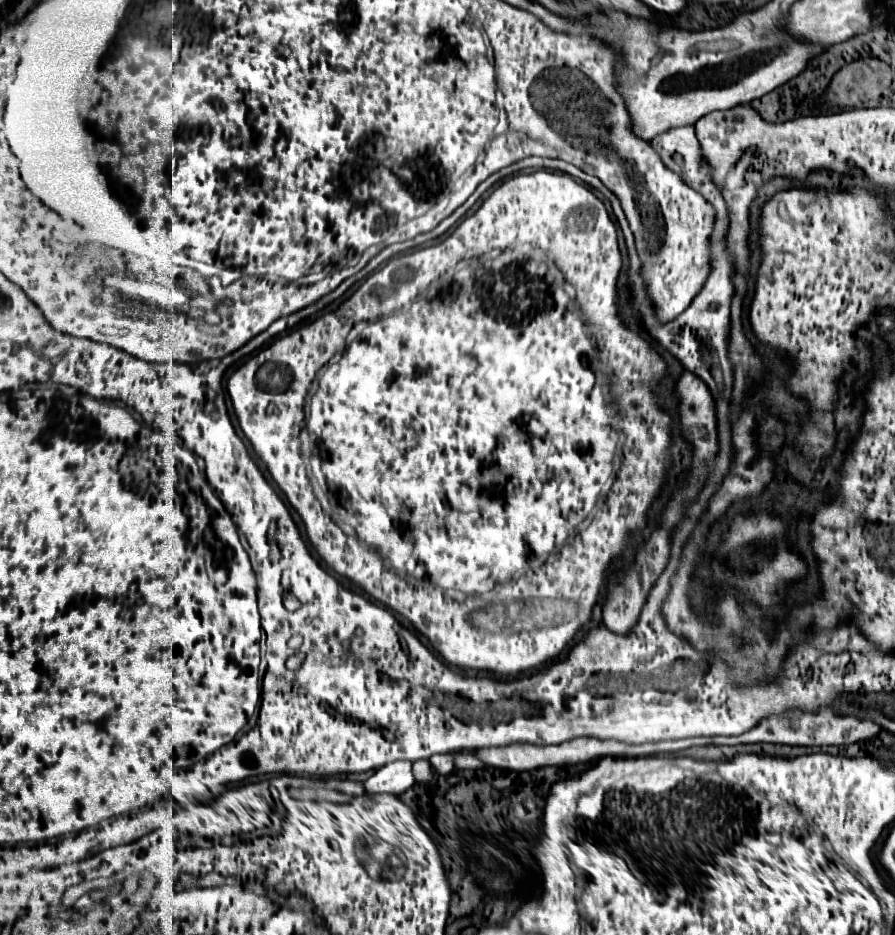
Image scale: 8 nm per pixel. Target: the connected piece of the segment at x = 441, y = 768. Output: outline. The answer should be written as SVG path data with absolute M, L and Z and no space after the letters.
M438 754L430 758L430 764L436 768L438 774L450 774L454 770L454 756L452 754Z

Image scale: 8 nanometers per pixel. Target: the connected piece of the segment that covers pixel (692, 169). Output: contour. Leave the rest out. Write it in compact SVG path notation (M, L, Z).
M694 126L670 128L664 134L658 134L650 140L650 146L660 154L664 166L672 166L672 170L696 192L704 196L704 200L718 210L726 208L720 190L710 180L710 168L700 164L700 144L694 136Z

